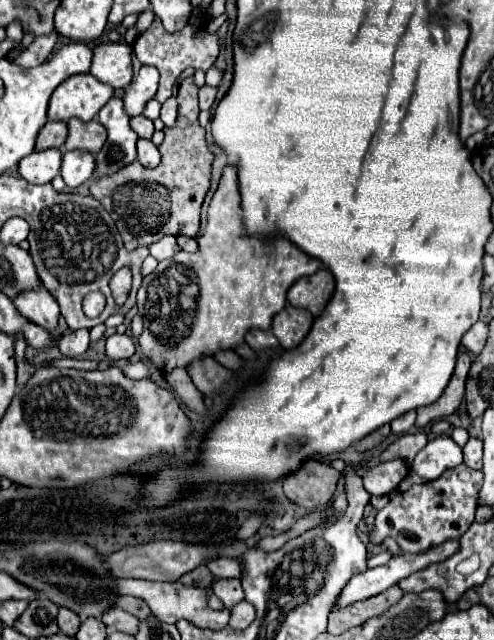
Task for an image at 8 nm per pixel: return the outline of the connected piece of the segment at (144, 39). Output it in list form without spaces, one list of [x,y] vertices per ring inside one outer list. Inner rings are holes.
[[[154,19],[154,23],[150,25],[150,29],[144,31],[136,39],[134,53],[140,59],[140,63],[154,65],[160,71],[160,85],[158,85],[158,91],[156,91],[154,99],[160,101],[160,103],[164,103],[172,95],[172,85],[174,85],[176,77],[184,69],[188,69],[188,67],[194,67],[196,71],[198,69],[208,71],[212,67],[212,63],[216,61],[216,57],[220,53],[220,47],[218,47],[218,37],[216,35],[204,35],[204,33],[200,33],[200,29],[194,29],[190,25],[186,25],[178,33],[166,33],[164,27],[162,27],[162,23],[158,19]]]

